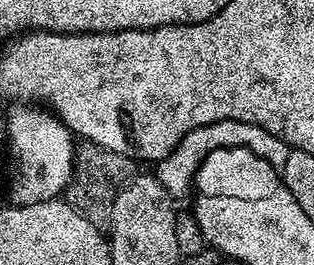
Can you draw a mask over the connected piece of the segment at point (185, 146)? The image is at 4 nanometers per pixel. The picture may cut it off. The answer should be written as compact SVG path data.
M221 120L213 124L205 124L193 128L179 143L157 164L157 177L161 185L173 196L183 194L187 189L192 189L195 181L195 174L198 172L199 165L214 149L225 148L247 148L251 149L267 160L276 170L282 171L285 160L289 153L289 147L286 142L282 142L277 136L273 136L265 128L257 124L245 124L237 120Z

